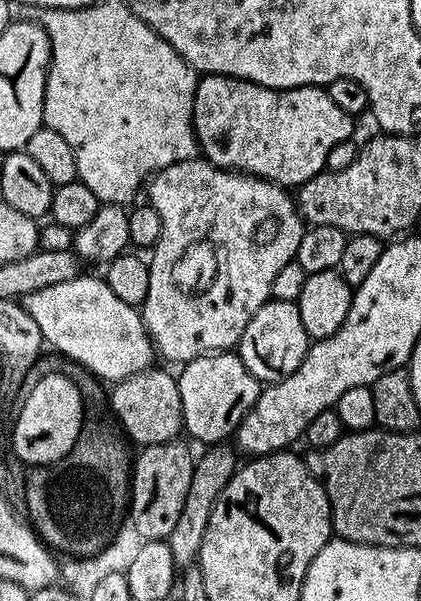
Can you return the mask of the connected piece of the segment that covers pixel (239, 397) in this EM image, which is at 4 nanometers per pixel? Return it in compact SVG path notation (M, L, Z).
M224 350L196 360L186 361L182 365L183 373L177 379L181 390L181 410L186 435L200 440L203 446L215 446L232 435L239 423L249 414L257 402L261 391L261 382L243 365L234 351Z

